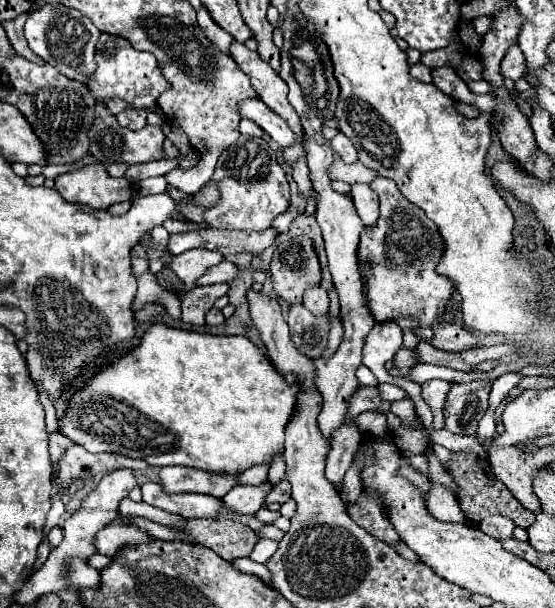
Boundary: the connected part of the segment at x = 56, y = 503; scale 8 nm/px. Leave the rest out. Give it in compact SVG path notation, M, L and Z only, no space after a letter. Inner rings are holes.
M56 485L58 492L51 499L51 509L47 514L46 524L43 531L43 539L46 539L50 529L61 524L61 517L65 513L65 505L59 495L61 488Z

